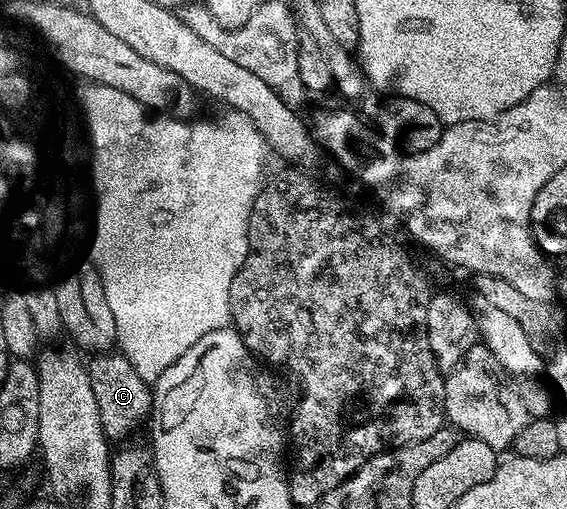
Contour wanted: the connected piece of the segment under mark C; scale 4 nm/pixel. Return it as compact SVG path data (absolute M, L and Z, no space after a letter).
M119 353L97 354L87 364L90 385L94 389L94 401L98 401L100 420L104 436L113 444L120 445L128 439L144 423L144 418L154 411L154 391L138 373L134 373L134 365L125 355Z

